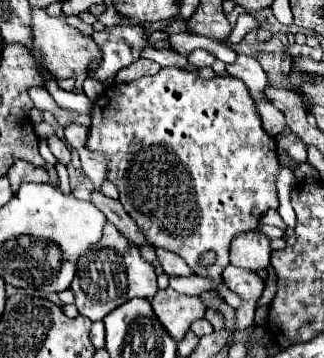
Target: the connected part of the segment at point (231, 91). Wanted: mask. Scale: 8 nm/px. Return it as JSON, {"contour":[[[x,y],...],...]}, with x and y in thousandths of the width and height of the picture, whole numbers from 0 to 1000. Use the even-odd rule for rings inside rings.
{"contour":[[[503,187],[478,215],[435,215],[417,221],[404,232],[355,232],[343,243],[324,249],[324,260],[293,282],[287,310],[281,310],[281,355],[275,355],[275,388],[269,388],[269,411],[281,422],[312,422],[330,450],[336,450],[336,478],[330,478],[330,500],[343,511],[355,511],[355,522],[367,528],[367,561],[380,567],[386,589],[398,595],[398,606],[423,623],[429,645],[448,656],[448,668],[472,684],[472,690],[503,690],[515,701],[546,707],[602,768],[639,774],[664,791],[688,791],[682,779],[682,757],[707,740],[707,679],[725,656],[787,640],[799,628],[806,601],[824,584],[855,584],[861,578],[861,556],[855,556],[855,522],[849,522],[849,500],[861,483],[861,444],[855,444],[855,405],[849,388],[836,377],[818,372],[818,360],[806,355],[806,327],[787,304],[787,288],[756,243],[756,232],[744,232],[725,215],[664,215],[664,221],[620,221],[602,198],[577,198],[577,193],[552,193],[552,187]],[[633,701],[664,701],[670,707],[670,729],[657,746],[620,746],[614,740],[614,718]]]}

